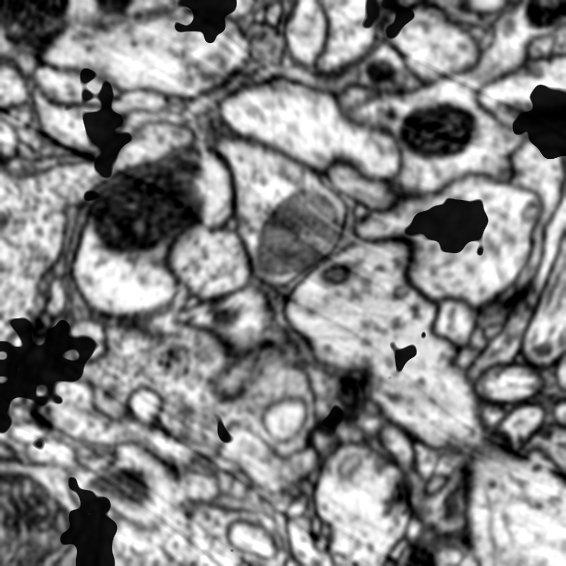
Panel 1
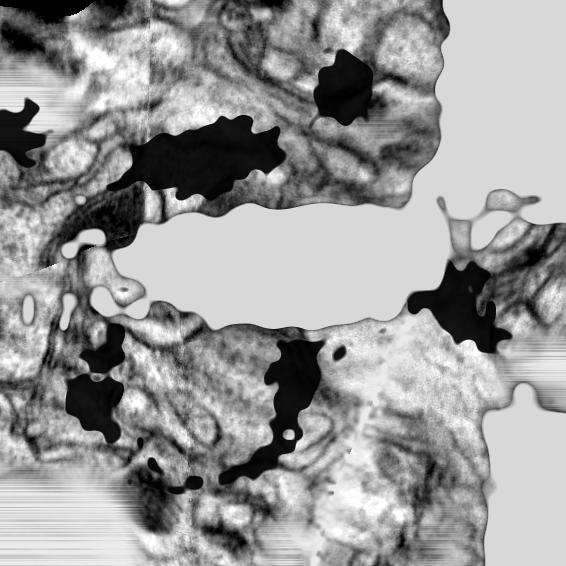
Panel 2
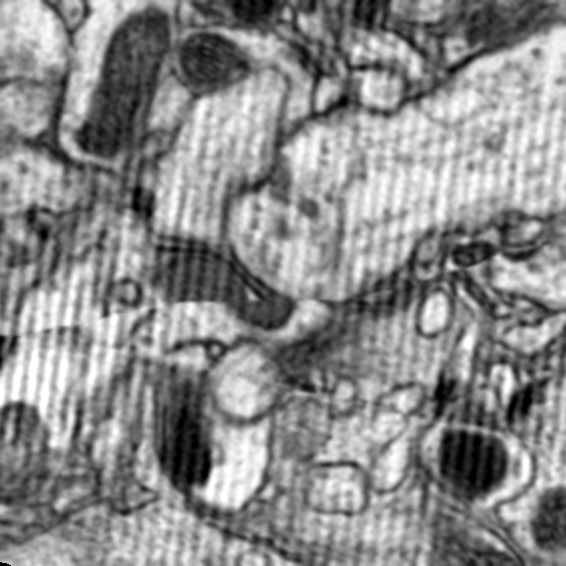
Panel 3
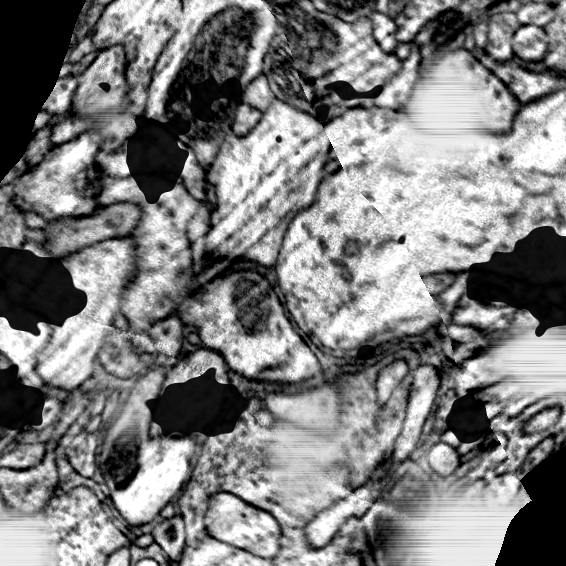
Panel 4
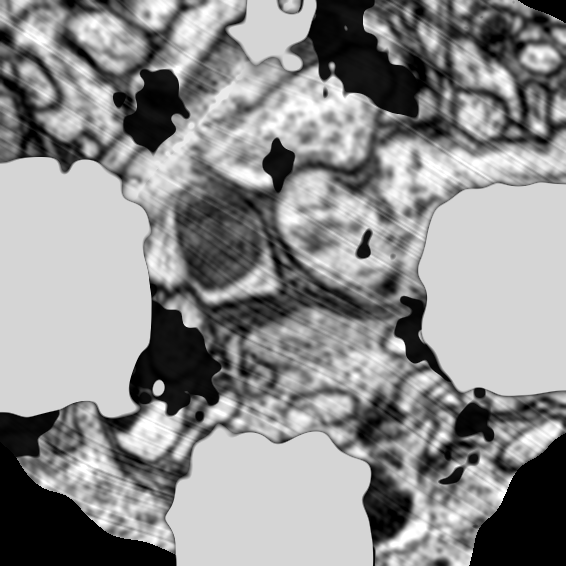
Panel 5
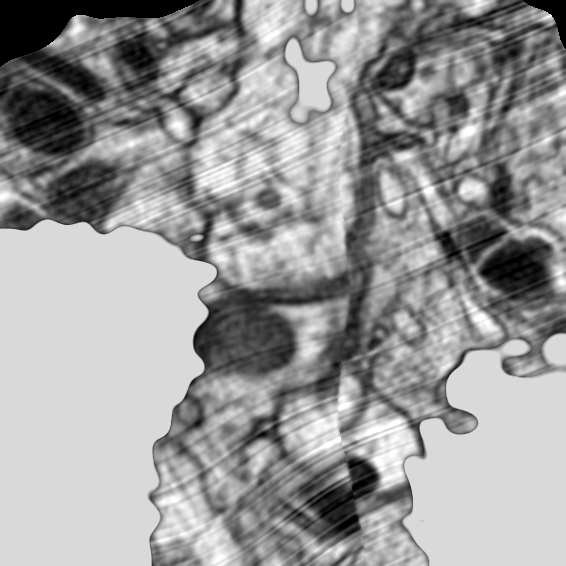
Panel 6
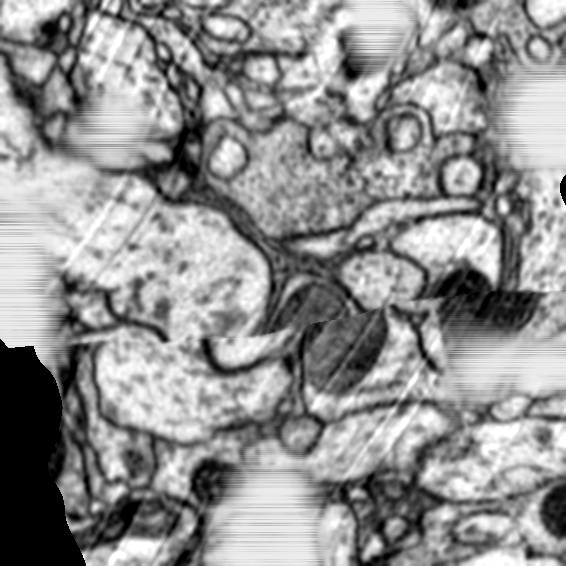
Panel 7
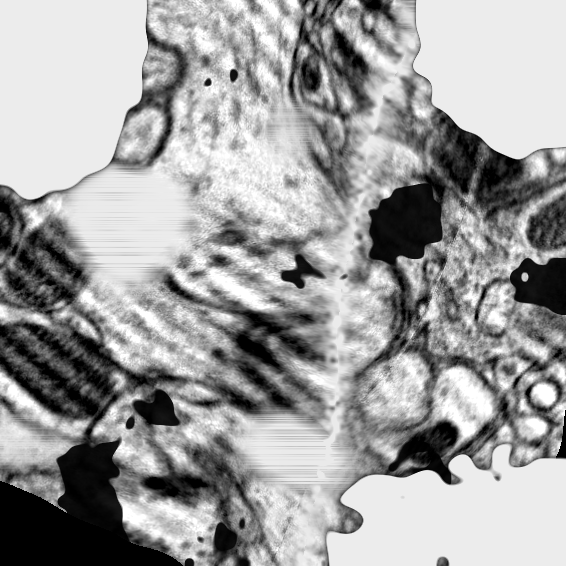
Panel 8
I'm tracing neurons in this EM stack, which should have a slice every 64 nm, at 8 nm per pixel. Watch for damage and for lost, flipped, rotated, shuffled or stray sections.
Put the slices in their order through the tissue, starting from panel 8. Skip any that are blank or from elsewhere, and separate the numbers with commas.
8, 4, 6, 3, 5, 2, 7, 1

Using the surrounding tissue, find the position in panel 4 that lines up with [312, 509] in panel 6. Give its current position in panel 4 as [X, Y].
[126, 420]

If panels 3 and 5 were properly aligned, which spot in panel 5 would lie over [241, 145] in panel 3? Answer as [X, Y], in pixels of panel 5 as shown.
[331, 129]

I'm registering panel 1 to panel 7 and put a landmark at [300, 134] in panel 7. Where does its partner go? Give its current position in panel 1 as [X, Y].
[203, 428]

